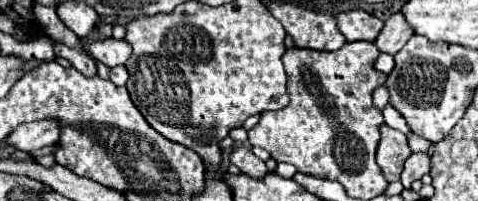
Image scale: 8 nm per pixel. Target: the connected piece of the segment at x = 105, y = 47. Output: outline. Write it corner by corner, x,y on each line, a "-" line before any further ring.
104,39
90,45
90,55
108,67
126,65
126,61
132,55
132,45
128,45
128,41

